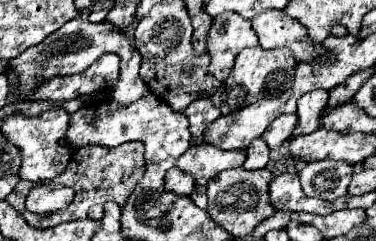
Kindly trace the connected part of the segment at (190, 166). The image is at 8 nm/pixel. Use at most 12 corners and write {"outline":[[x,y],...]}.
{"outline":[[191,146],[177,168],[207,184],[221,170],[241,168],[245,150]]}

